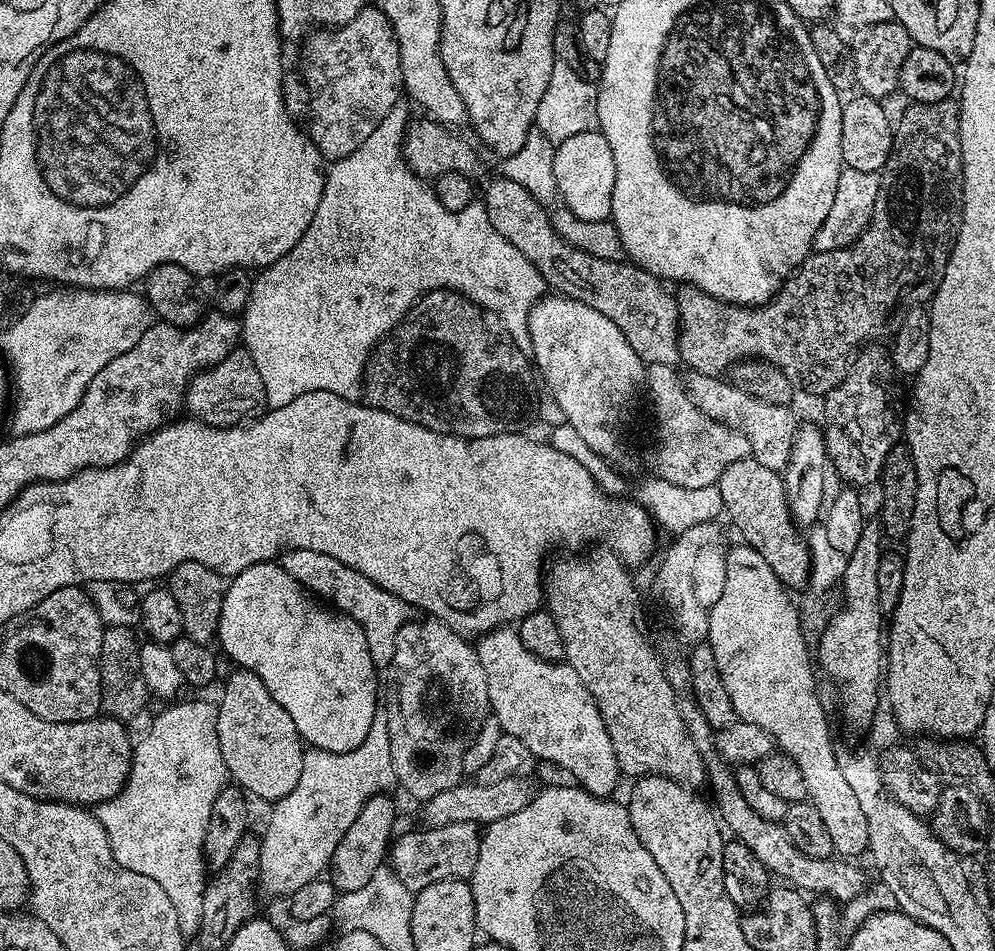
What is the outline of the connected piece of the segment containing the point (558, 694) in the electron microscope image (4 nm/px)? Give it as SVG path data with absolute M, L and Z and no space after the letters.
M505 626L486 632L475 641L474 647L486 674L488 702L491 715L500 723L501 733L513 736L532 751L537 761L549 760L566 766L574 774L577 785L592 796L608 798L613 795L616 783L622 780L618 758L614 754L614 742L606 730L606 722L590 694L590 690L578 678L578 674L569 664L561 662L551 664L526 650L522 638L515 627Z

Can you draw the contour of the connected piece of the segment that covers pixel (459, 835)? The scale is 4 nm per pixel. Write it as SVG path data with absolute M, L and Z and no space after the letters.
M454 822L441 828L428 826L423 830L425 832L397 835L390 845L390 867L398 882L402 882L402 886L406 886L415 894L434 882L471 877L474 866L478 866L478 850L482 835L477 825Z

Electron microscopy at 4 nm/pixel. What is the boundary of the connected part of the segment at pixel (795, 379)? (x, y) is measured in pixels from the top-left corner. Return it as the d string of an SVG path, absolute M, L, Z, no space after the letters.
M952 98L925 104L912 102L907 106L909 108L901 114L900 120L898 116L895 121L890 158L879 173L880 192L874 202L874 214L866 230L849 248L833 252L813 251L766 304L725 304L691 286L681 287L681 292L675 293L680 315L679 359L682 364L684 360L688 370L698 376L719 377L737 360L765 360L778 366L797 389L805 388L817 398L823 398L830 389L843 382L850 367L848 351L851 348L859 349L875 341L872 339L883 334L892 315L895 317L901 310L919 308L931 301L964 225L960 106Z

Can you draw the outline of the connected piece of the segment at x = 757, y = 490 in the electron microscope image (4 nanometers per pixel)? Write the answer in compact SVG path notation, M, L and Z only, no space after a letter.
M749 458L734 462L734 466L726 466L720 475L719 488L726 516L732 519L733 526L744 535L741 536L743 543L749 544L758 550L758 554L762 554L762 558L766 558L770 570L774 570L785 588L803 589L808 583L812 559L808 553L808 541L788 509L783 475L770 470L770 466L762 466L762 462Z

